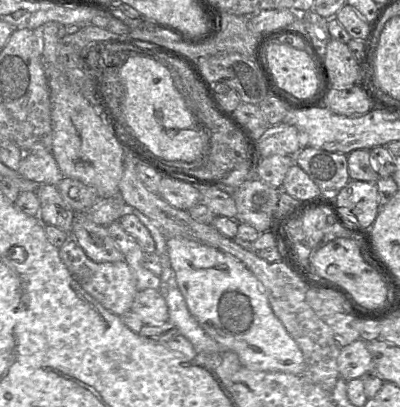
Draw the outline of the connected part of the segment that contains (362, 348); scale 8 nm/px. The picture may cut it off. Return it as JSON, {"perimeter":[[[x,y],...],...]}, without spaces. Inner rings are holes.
{"perimeter":[[[358,339],[340,348],[338,368],[340,377],[346,381],[360,378],[364,373],[372,371],[373,361],[366,342]]]}

